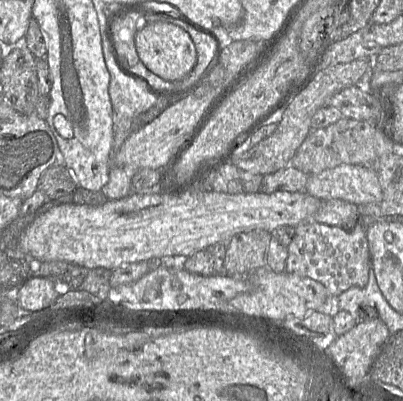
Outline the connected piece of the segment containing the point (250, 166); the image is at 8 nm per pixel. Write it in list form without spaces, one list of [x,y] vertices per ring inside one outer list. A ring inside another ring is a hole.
[[[373,59],[338,63],[326,69],[316,67],[315,75],[311,75],[305,86],[285,106],[276,131],[253,146],[250,145],[250,138],[247,136],[239,140],[228,160],[243,171],[260,175],[271,174],[291,165],[297,150],[312,130],[312,117],[316,111],[328,105],[332,96],[347,87],[359,86],[362,89],[371,91],[372,71]]]

